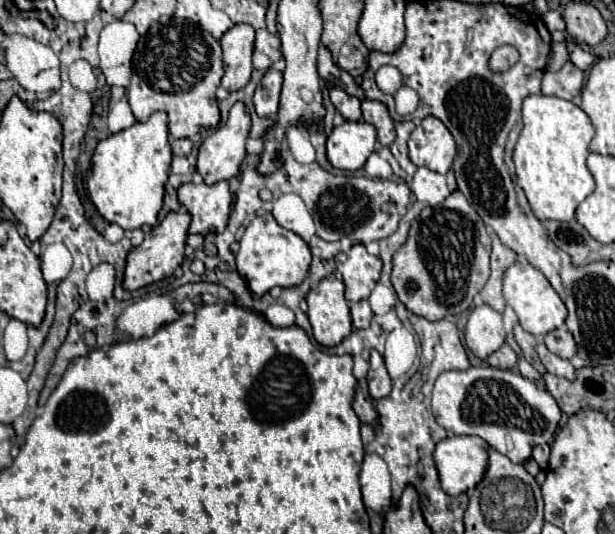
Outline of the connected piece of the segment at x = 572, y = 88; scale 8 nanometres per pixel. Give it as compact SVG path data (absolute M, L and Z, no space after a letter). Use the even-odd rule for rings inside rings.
M571 61L559 71L549 71L543 77L543 95L553 95L561 99L573 99L583 87L583 71L579 71Z

